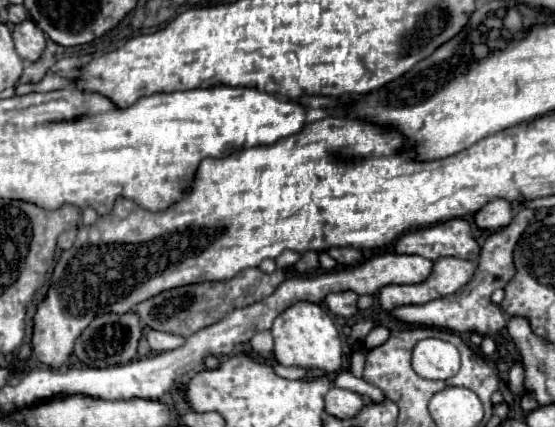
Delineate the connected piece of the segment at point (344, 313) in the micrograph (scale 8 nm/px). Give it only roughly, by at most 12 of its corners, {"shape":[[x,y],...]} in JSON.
{"shape":[[354,291],[328,293],[324,305],[340,317],[358,311]]}

